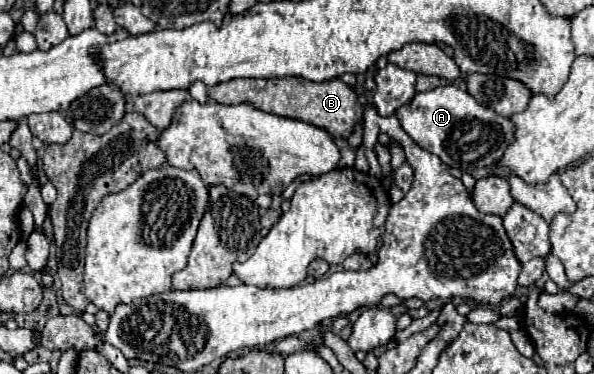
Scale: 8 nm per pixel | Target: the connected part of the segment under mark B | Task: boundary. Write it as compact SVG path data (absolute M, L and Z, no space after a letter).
M239 78L229 80L225 84L217 84L213 88L207 88L209 98L213 98L219 104L251 104L263 112L271 112L277 116L297 118L303 122L309 122L313 126L325 128L331 136L349 136L353 132L353 126L361 122L363 108L357 100L357 94L351 86L347 86L343 80L333 78L329 82L309 82L299 78L275 78L275 80L253 80L253 78Z

